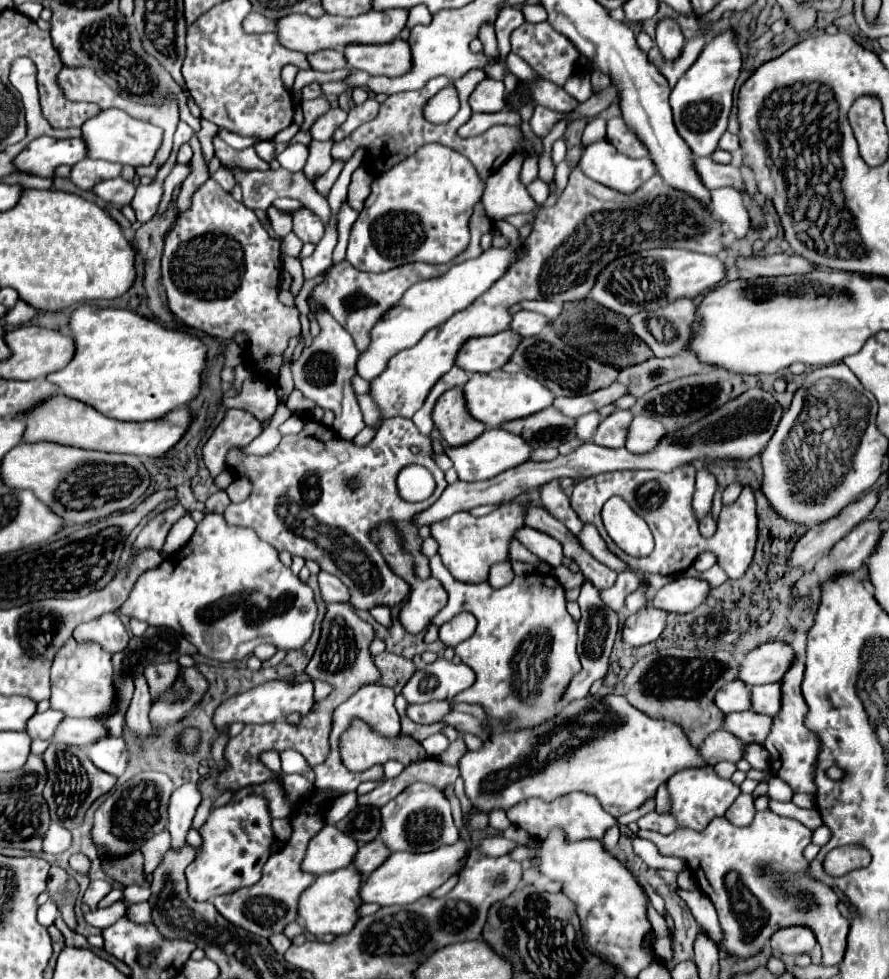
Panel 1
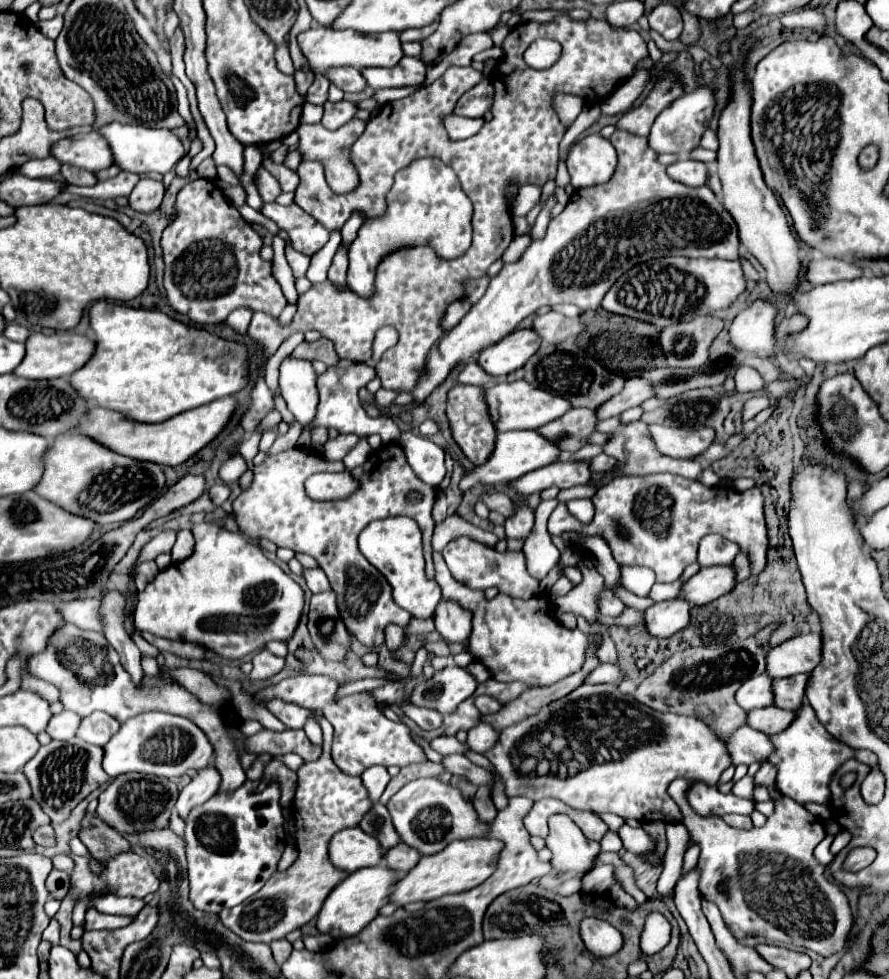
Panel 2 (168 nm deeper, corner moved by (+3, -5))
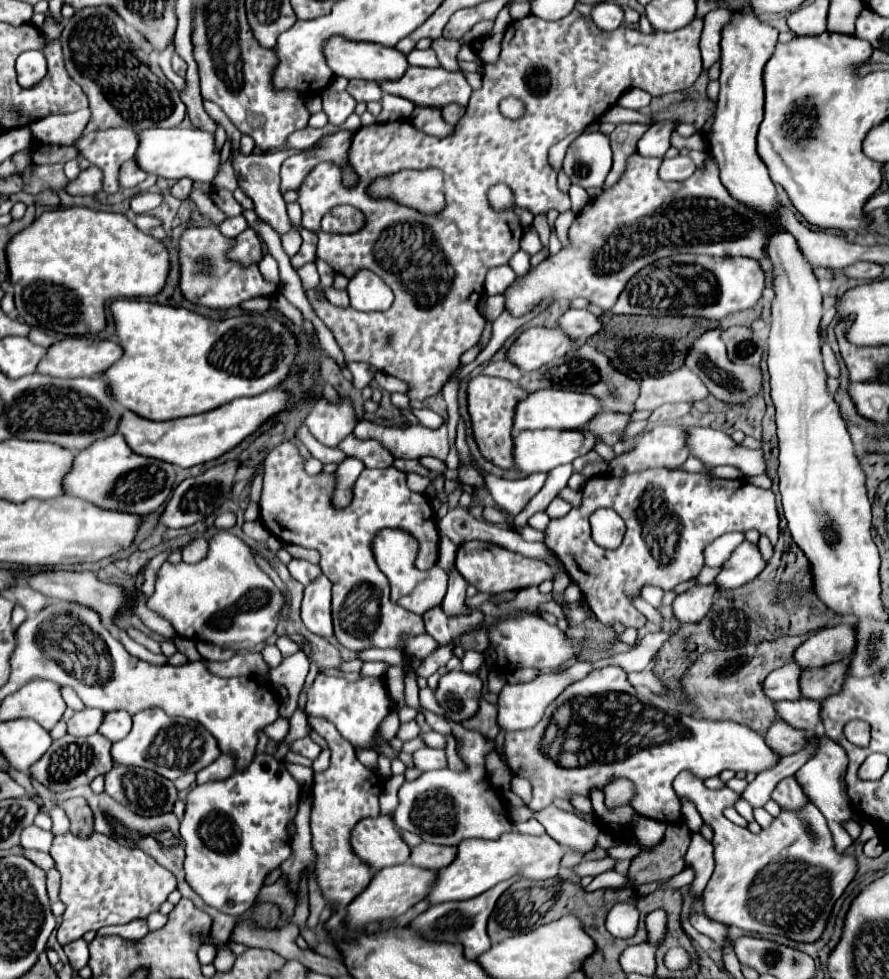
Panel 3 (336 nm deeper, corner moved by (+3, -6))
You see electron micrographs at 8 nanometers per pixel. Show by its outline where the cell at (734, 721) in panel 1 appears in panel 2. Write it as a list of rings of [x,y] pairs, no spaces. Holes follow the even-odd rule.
[[[774,705],[764,707],[764,709],[754,709],[746,717],[746,725],[750,725],[752,729],[756,729],[756,731],[760,731],[764,735],[774,735],[774,733],[784,731],[792,723],[794,713],[796,711],[788,713],[788,711],[776,709]]]

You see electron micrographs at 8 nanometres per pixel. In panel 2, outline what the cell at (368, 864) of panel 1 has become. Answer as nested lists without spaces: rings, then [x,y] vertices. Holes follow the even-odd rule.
[[[398,843],[390,849],[384,851],[384,865],[390,867],[396,873],[406,873],[408,869],[412,869],[412,865],[416,863],[416,859],[420,859],[420,855],[414,849],[406,849],[404,843]]]

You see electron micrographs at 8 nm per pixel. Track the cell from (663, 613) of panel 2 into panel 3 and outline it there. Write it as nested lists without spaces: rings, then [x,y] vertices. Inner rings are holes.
[[[706,584],[706,586],[694,586],[692,590],[680,594],[674,600],[674,614],[682,624],[690,624],[690,622],[700,622],[710,606],[714,604],[714,598],[718,594],[718,586],[716,584]]]

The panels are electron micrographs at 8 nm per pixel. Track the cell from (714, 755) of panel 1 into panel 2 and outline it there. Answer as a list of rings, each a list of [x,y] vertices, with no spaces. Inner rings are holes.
[[[742,725],[740,729],[736,729],[728,739],[724,739],[728,755],[732,759],[732,765],[750,765],[750,763],[760,763],[768,757],[768,753],[772,753],[772,743],[768,739],[768,735]]]

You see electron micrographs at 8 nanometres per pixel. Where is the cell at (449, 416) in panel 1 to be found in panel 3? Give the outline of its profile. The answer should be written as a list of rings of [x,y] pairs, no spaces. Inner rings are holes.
[[[476,376],[468,384],[468,412],[472,418],[472,430],[476,444],[486,460],[492,464],[510,470],[514,464],[514,440],[512,440],[512,424],[514,424],[514,410],[520,400],[528,396],[516,382],[492,378],[492,376]]]

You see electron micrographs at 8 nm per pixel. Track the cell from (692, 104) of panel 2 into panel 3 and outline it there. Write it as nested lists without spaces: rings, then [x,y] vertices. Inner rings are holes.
[[[668,120],[656,122],[638,140],[636,152],[644,158],[664,158],[666,150],[670,148],[670,134],[674,128],[676,128],[674,122],[668,122]]]

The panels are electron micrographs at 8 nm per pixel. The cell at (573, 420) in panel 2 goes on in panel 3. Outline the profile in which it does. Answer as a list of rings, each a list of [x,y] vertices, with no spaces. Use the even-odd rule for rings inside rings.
[[[610,410],[610,412],[600,412],[594,418],[594,422],[588,422],[586,428],[600,434],[600,438],[604,438],[604,444],[614,446],[616,442],[620,442],[628,424],[630,424],[630,414]]]

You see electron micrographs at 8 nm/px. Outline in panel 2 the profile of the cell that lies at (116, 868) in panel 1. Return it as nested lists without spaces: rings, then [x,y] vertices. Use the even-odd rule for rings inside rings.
[[[86,815],[80,831],[82,843],[88,847],[90,855],[98,861],[110,861],[118,853],[132,851],[132,845],[114,829],[108,829],[96,815]]]

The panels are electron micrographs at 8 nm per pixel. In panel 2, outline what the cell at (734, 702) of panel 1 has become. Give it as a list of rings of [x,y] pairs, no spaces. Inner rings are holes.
[[[760,675],[742,683],[740,689],[736,691],[736,703],[744,711],[772,705],[772,679],[766,675]]]

